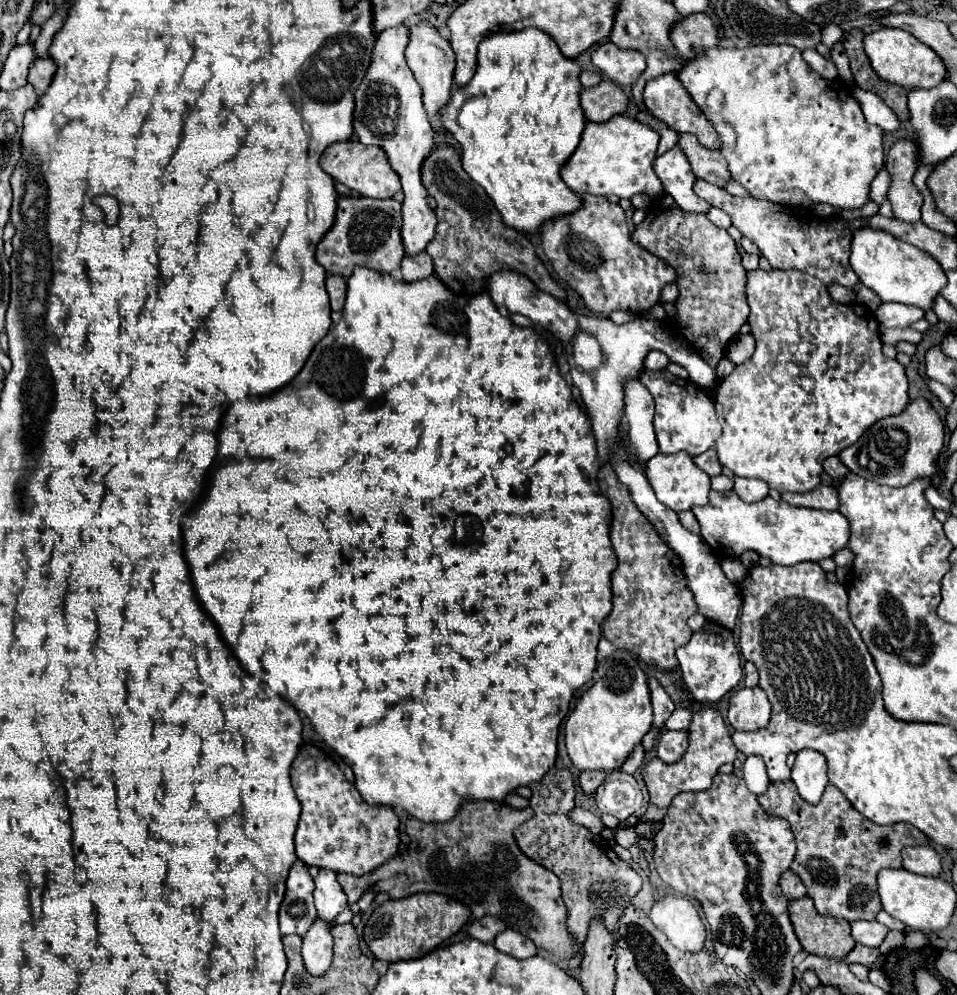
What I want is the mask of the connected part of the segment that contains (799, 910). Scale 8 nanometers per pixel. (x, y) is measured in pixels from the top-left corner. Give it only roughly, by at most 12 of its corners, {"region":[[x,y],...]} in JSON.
{"region":[[810,897],[788,913],[806,953],[844,959],[850,923],[816,913]]}

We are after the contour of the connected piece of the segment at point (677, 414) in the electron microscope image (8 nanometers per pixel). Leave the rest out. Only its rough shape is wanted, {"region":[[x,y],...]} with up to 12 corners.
{"region":[[642,371],[660,453],[696,457],[722,427],[704,389]]}

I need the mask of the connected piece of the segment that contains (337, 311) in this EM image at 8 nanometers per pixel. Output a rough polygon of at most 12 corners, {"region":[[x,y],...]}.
{"region":[[328,275],[326,289],[334,325],[342,317],[346,301],[346,277]]}

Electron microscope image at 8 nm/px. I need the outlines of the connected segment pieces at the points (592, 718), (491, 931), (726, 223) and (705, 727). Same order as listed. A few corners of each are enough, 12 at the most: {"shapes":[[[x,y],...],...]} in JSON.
{"shapes":[[[634,653],[596,667],[566,721],[580,771],[618,769],[652,727]],[[486,915],[468,927],[474,939],[494,941],[506,929],[504,921]],[[716,207],[708,211],[708,219],[720,227],[728,229],[732,225],[730,217]],[[712,707],[692,713],[676,763],[642,767],[650,803],[666,809],[682,791],[712,785],[738,749]]]}

